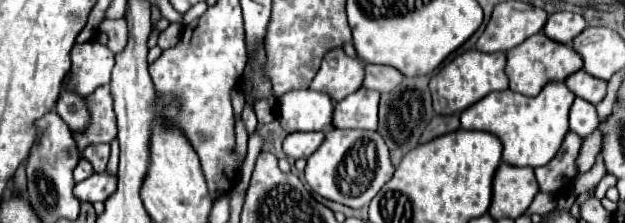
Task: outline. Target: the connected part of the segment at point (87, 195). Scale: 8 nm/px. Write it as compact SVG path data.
M102 172L102 174L92 174L90 178L78 182L74 186L74 196L78 200L86 202L104 202L112 192L116 190L116 176Z

